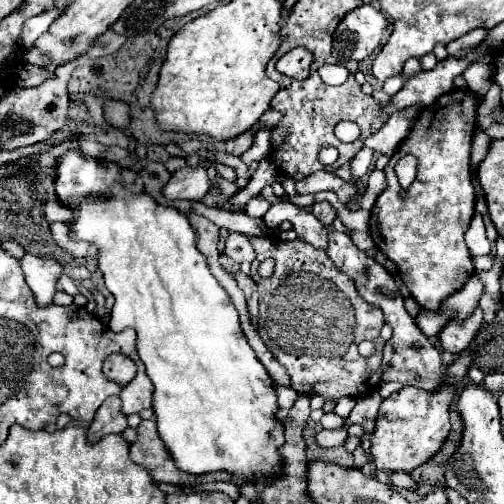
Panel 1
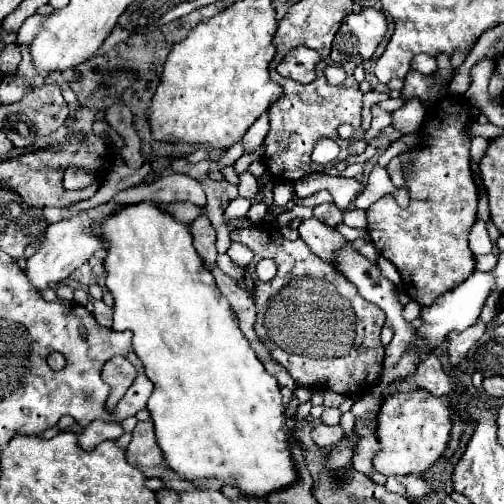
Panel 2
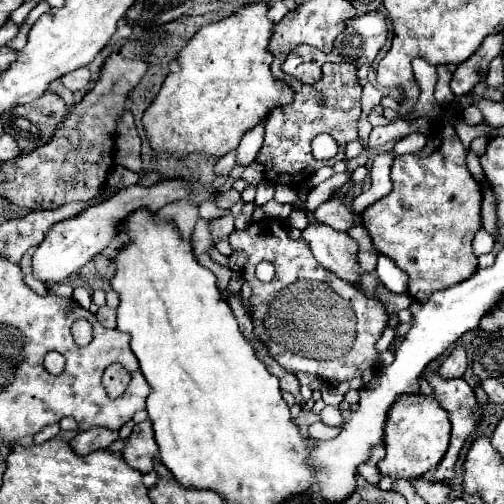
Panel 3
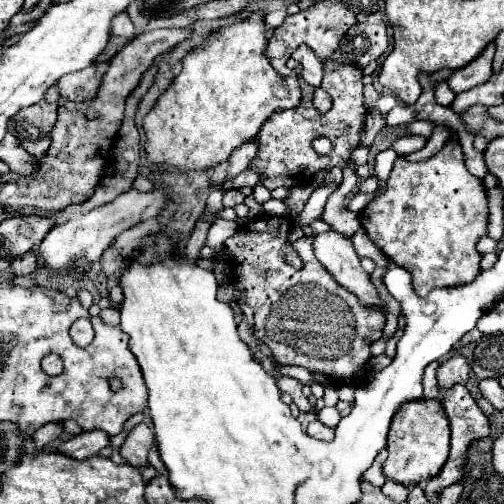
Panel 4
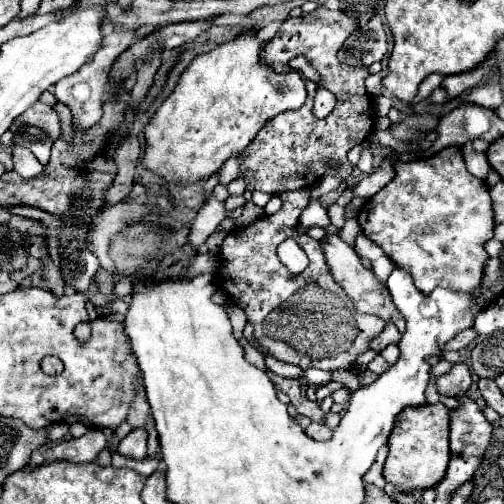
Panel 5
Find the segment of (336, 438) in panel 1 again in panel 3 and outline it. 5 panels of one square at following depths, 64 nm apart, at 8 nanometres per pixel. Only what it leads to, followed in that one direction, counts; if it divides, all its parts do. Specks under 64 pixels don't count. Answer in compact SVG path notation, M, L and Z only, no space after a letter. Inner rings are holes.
M316 422L308 428L308 434L314 440L332 440L340 434L340 426L326 426L324 422Z

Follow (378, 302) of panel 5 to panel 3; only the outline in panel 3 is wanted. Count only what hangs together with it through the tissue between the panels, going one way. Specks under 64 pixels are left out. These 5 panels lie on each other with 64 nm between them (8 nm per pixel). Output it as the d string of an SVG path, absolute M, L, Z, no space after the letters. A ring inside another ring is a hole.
M312 222L302 230L302 238L308 242L314 258L342 280L356 284L356 254L358 242L346 232L338 232L326 224Z

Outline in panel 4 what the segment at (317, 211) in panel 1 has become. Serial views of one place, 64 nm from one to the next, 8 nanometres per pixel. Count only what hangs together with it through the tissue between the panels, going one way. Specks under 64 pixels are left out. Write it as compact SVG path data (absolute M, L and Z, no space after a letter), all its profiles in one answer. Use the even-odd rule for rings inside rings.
M354 178L344 180L344 182L336 188L336 192L328 198L328 202L326 202L326 206L324 206L324 212L322 212L322 216L320 216L320 220L324 220L326 224L330 224L332 230L338 230L338 232L342 232L342 234L348 236L348 238L360 228L358 216L356 216L354 212L350 212L350 210L346 208L346 204L344 204L344 198L346 198L356 186L358 186L358 178L356 178L356 180L354 180Z

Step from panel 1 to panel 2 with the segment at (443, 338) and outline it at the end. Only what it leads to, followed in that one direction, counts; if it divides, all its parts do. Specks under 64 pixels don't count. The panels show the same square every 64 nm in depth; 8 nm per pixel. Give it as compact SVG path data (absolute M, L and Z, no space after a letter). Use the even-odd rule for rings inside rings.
M478 318L470 328L462 330L462 332L452 332L446 342L448 342L448 354L450 354L450 364L456 366L464 360L466 352L470 350L470 346L484 334L486 324Z

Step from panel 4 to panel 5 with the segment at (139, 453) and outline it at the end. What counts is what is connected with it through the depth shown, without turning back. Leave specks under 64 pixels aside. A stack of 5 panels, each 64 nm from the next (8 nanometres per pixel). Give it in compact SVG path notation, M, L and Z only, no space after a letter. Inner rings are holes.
M136 428L126 438L122 438L122 442L118 446L118 452L126 458L144 460L146 458L146 444L148 444L146 428Z

